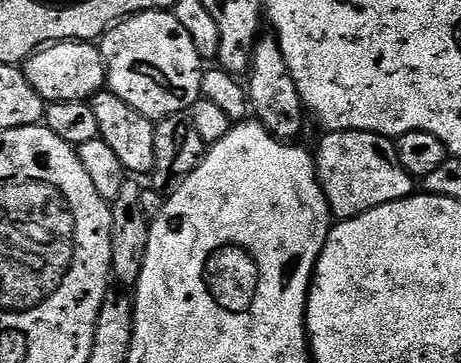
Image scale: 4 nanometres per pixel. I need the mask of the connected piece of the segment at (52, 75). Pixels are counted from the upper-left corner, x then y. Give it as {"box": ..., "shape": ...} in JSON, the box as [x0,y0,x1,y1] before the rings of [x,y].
{"box":[22,40,108,102],"shape":[[[57,40],[33,52],[23,61],[22,71],[30,86],[34,86],[46,102],[91,101],[105,87],[108,78],[104,55],[95,43],[86,40]]]}

